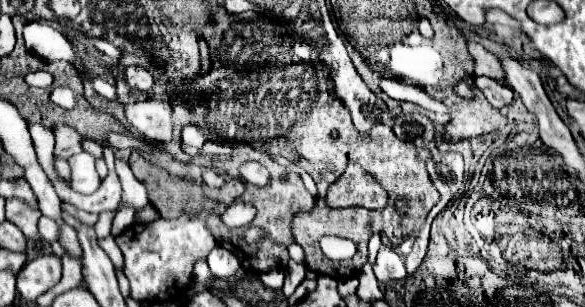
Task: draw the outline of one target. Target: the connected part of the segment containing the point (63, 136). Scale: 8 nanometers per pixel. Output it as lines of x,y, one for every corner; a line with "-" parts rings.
59,124
53,132
55,132
55,152
53,152
55,156
67,160
73,154
81,152
81,138
73,128

